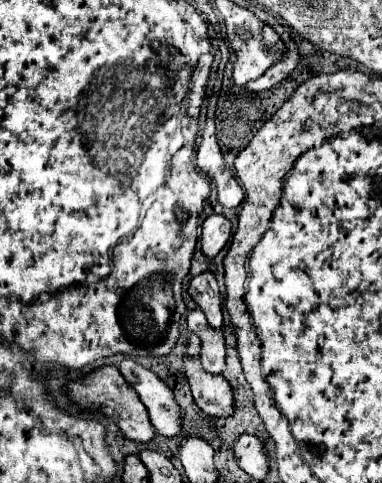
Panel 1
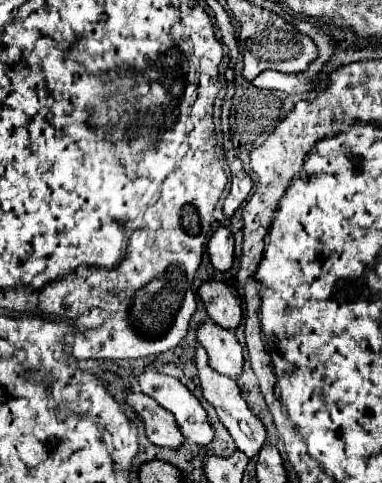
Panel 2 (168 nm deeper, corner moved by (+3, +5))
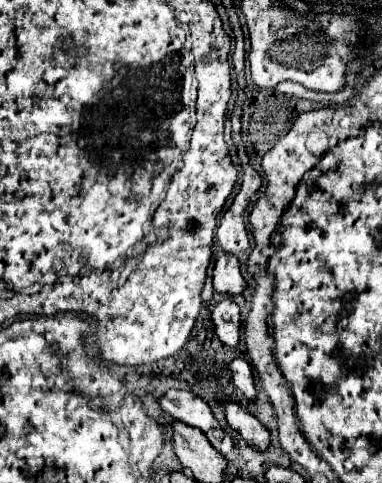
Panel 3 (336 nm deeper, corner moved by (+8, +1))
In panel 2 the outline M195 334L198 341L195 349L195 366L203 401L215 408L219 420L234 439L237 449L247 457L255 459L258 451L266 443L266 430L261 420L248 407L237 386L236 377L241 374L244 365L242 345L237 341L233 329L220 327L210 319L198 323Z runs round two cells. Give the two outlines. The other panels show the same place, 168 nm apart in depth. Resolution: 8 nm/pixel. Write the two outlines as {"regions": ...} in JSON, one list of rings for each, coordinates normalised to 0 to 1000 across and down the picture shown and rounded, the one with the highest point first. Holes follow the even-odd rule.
{"regions":[[[[550,660],[518,669],[510,683],[518,712],[537,720],[558,768],[618,785],[639,756],[636,720],[610,681],[589,681]]],[[[513,712],[510,758],[524,789],[521,805],[529,810],[531,830],[563,845],[573,870],[586,880],[589,888],[599,892],[607,909],[613,909],[620,930],[641,938],[647,946],[668,950],[675,942],[675,934],[683,925],[691,925],[691,917],[696,917],[696,890],[683,870],[660,855],[647,832],[636,826],[618,785],[592,781],[592,776],[576,776],[576,772],[558,768],[558,762],[552,762],[545,752],[542,729],[524,712]]]]}

